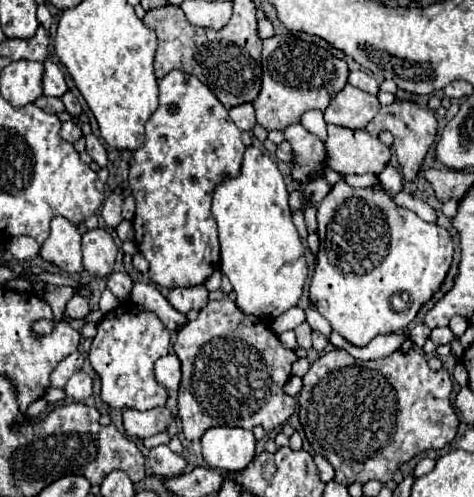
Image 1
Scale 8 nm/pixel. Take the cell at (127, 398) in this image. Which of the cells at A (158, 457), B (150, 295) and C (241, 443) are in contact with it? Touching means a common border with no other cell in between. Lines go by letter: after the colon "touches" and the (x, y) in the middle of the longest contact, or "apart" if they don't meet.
A: apart
B: touches (152, 313)
C: apart

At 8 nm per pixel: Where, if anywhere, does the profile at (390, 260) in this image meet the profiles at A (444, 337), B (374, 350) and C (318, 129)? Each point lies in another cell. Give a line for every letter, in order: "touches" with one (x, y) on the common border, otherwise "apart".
A: apart
B: touches (368, 342)
C: apart

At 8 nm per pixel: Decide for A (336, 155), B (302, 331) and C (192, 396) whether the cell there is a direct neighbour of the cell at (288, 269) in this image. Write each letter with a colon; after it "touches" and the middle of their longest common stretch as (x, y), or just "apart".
A: apart
B: apart
C: touches (246, 313)

